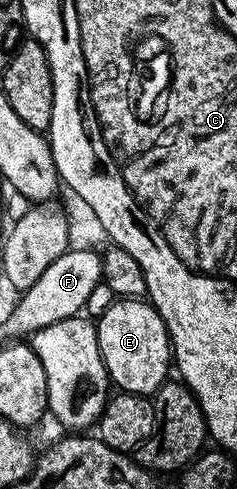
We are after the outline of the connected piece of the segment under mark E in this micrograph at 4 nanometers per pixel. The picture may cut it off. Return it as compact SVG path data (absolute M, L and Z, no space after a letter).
M117 298L95 323L99 350L110 381L122 392L148 397L156 394L171 376L171 345L167 326L152 304L144 299Z

